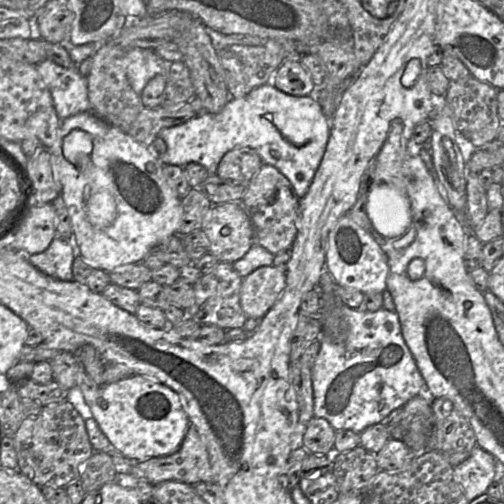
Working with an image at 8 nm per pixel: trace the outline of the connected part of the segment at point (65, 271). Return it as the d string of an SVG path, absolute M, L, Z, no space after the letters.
M55 237L49 247L27 257L28 261L44 274L61 281L72 281L72 265L75 256L66 240Z

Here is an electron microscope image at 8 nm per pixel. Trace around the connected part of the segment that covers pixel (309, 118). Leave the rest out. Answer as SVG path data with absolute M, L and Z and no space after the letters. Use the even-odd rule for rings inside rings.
M266 83L243 98L230 98L218 113L201 112L182 124L161 130L158 136L167 147L166 152L160 155L162 163L184 167L195 162L204 166L210 175L216 174L219 162L228 151L250 147L256 150L263 163L277 168L290 181L297 196L302 198L307 193L326 151L330 123L314 95L293 96Z

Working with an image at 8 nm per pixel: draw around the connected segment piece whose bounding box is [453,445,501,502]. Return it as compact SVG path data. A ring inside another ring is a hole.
M476 445L470 456L453 468L453 475L470 502L487 493L489 485L500 474L500 466L492 454Z

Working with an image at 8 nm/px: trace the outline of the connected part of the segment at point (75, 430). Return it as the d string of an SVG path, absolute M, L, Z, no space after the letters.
M67 400L43 406L42 411L35 417L25 417L13 440L18 471L40 487L50 485L65 488L79 479L82 465L94 452L85 420Z

